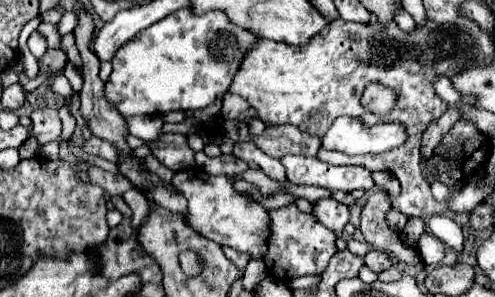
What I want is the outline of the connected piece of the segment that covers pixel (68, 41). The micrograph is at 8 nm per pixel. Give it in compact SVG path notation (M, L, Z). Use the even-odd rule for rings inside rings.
M73 33L66 34L62 37L61 49L66 53L69 62L80 67L80 75L82 76L82 59L77 49Z

